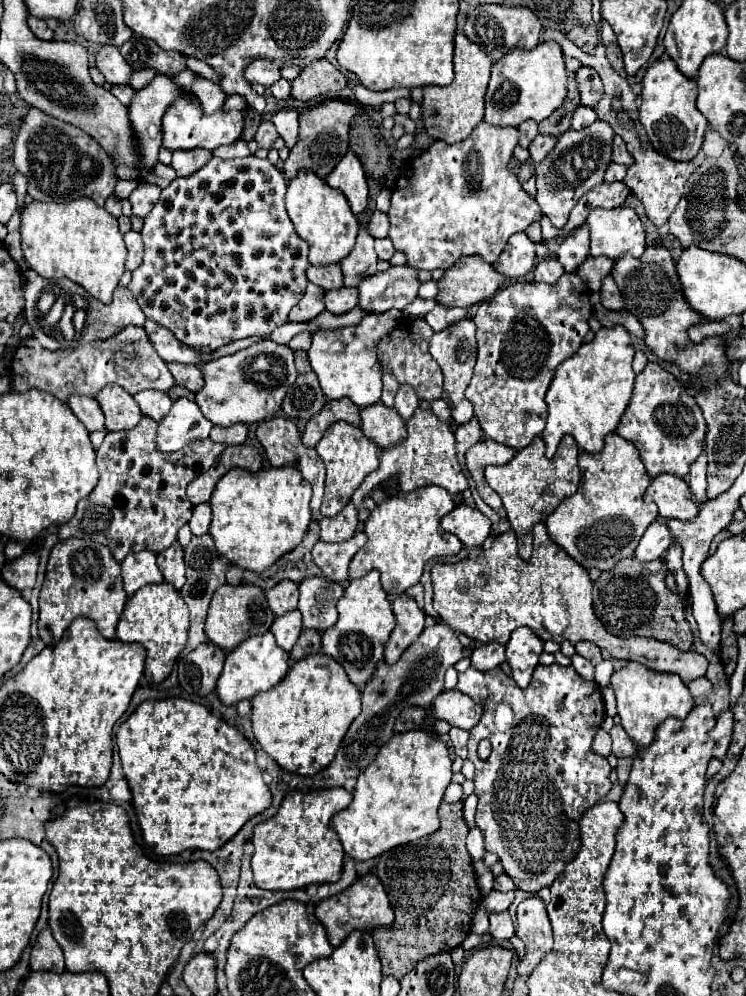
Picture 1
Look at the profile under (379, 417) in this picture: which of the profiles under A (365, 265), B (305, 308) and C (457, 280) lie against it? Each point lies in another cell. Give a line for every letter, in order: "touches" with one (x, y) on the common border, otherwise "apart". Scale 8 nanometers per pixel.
A: apart
B: apart
C: apart

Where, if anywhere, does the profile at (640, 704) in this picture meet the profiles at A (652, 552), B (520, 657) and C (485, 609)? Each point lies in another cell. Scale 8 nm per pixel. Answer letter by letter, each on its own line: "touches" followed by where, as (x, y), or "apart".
A: apart
B: apart
C: touches (655, 671)

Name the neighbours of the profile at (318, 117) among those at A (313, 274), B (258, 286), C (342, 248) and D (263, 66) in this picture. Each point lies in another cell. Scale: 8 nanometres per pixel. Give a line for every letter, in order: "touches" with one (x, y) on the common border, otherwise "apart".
A: apart
B: touches (283, 173)
C: touches (310, 171)
D: apart

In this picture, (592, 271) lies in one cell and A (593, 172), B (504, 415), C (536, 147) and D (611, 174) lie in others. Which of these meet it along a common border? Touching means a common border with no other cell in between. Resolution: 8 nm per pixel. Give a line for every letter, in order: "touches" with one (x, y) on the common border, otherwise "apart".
A: apart
B: touches (584, 281)
C: apart
D: apart

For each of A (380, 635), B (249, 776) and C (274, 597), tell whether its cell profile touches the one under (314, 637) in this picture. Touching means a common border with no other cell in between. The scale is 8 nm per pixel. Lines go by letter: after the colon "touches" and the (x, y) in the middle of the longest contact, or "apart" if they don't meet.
A: touches (320, 642)
B: apart
C: apart

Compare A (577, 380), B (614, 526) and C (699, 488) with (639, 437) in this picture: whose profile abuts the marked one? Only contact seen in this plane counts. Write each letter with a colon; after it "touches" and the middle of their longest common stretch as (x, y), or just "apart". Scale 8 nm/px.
A: touches (628, 403)
B: touches (638, 452)
C: touches (693, 464)

